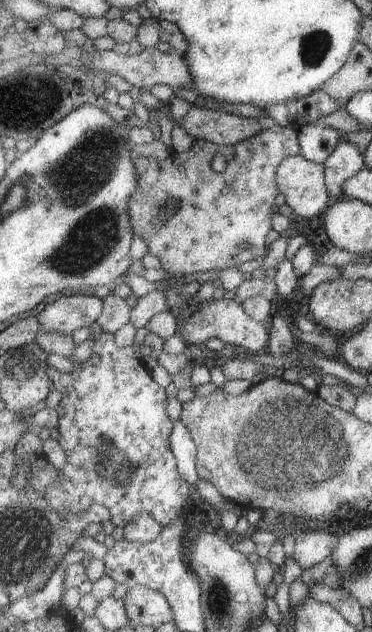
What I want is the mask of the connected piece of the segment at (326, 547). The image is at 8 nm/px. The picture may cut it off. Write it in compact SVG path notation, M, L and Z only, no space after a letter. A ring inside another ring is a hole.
M311 531L298 533L295 536L294 559L303 570L306 570L331 556L336 548L335 533Z

